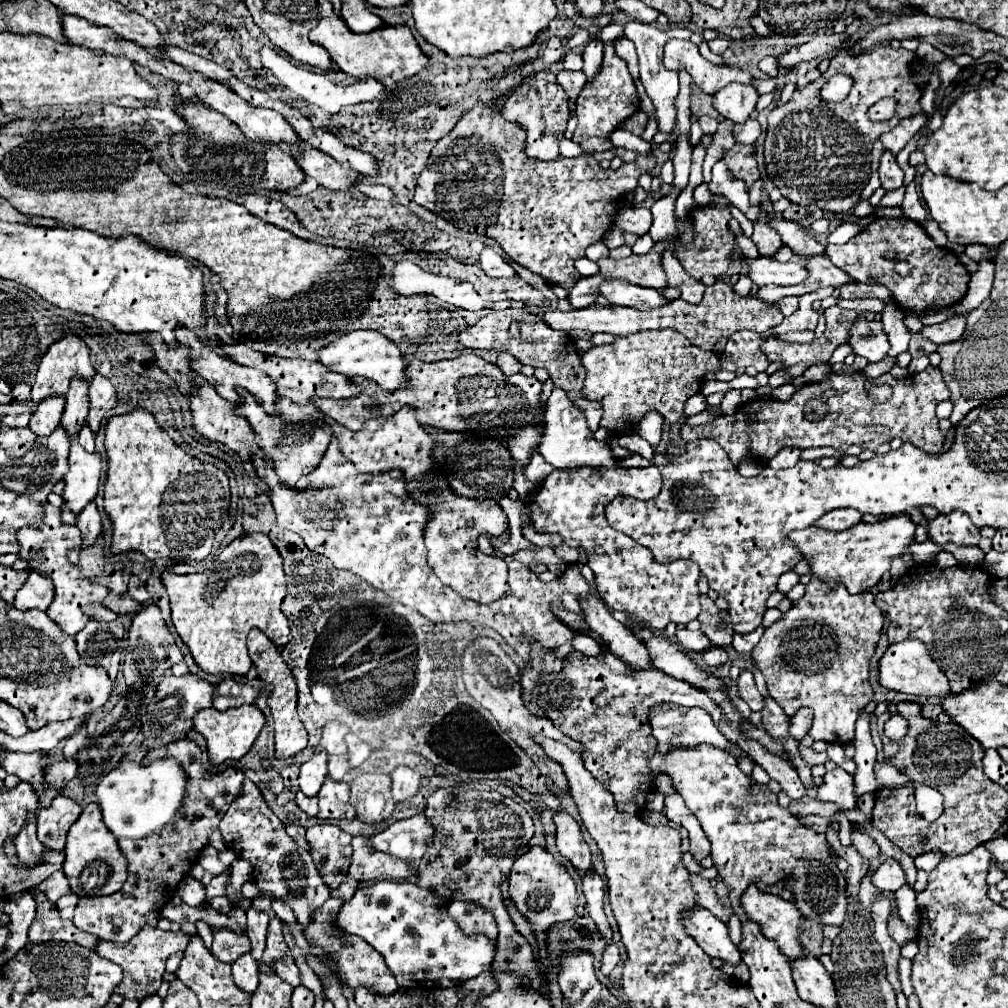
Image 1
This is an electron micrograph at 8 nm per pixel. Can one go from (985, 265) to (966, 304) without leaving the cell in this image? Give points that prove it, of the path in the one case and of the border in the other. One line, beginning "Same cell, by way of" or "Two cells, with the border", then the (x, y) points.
Same cell, by way of (974, 285)

